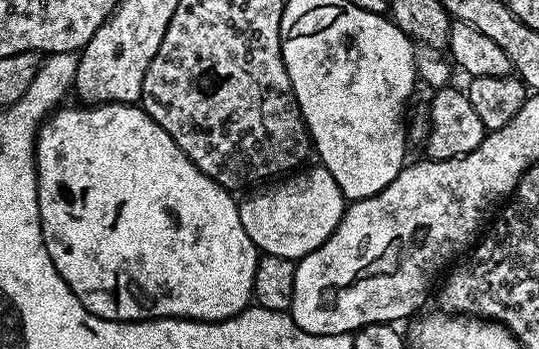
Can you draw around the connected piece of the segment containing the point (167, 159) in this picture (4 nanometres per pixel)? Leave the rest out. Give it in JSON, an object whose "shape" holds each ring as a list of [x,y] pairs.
{"shape":[[[92,103],[92,104],[89,104],[89,105],[88,105],[88,106],[87,106],[87,107],[80,107],[80,108],[84,108],[84,109],[68,109],[68,108],[69,108],[69,107],[61,107],[61,108],[59,108],[59,109],[57,109],[57,110],[55,110],[55,112],[53,112],[53,113],[52,113],[52,114],[51,114],[51,116],[49,116],[49,118],[48,118],[48,120],[47,120],[47,121],[45,121],[45,122],[44,122],[44,124],[43,124],[43,125],[41,125],[41,126],[40,126],[40,132],[39,132],[39,133],[37,133],[37,135],[36,135],[36,178],[37,178],[37,179],[38,179],[38,211],[39,211],[39,212],[40,212],[40,226],[41,226],[41,227],[42,227],[42,239],[43,239],[43,240],[44,240],[44,242],[45,242],[45,243],[46,243],[46,251],[47,251],[47,252],[48,252],[48,254],[49,254],[49,255],[50,255],[50,259],[51,259],[51,260],[52,260],[52,262],[53,262],[53,263],[54,263],[54,267],[55,267],[55,268],[56,268],[56,270],[57,270],[57,271],[58,271],[58,275],[62,275],[62,279],[66,279],[66,283],[67,283],[67,284],[68,284],[68,286],[69,286],[69,287],[70,287],[70,291],[74,291],[74,295],[75,295],[75,296],[76,296],[76,297],[77,297],[77,298],[78,298],[78,299],[79,299],[79,300],[80,300],[80,301],[81,301],[81,302],[82,302],[82,304],[84,304],[84,306],[85,306],[85,307],[87,307],[87,309],[89,309],[89,311],[91,311],[91,312],[92,312],[92,313],[93,313],[93,314],[94,314],[94,315],[98,315],[98,316],[99,316],[99,317],[101,317],[101,318],[102,318],[102,319],[106,319],[106,320],[107,320],[107,321],[155,321],[155,320],[157,320],[157,319],[159,319],[159,318],[162,318],[162,317],[179,317],[179,318],[181,318],[181,319],[183,319],[183,320],[185,320],[185,321],[225,321],[225,320],[226,320],[226,319],[230,319],[230,318],[231,318],[231,317],[237,317],[237,316],[238,316],[238,315],[239,315],[239,313],[241,313],[241,311],[242,311],[242,310],[243,310],[243,309],[246,309],[246,308],[249,308],[249,305],[250,305],[250,286],[251,286],[251,283],[252,283],[252,274],[253,274],[253,273],[255,273],[255,271],[257,271],[257,263],[258,263],[258,262],[260,262],[260,258],[261,258],[261,256],[262,256],[262,255],[261,255],[261,253],[260,253],[260,251],[259,251],[259,249],[258,249],[258,247],[257,247],[257,245],[256,245],[256,244],[254,244],[254,243],[252,243],[252,240],[251,240],[251,239],[250,239],[250,235],[246,235],[246,227],[242,227],[242,219],[241,219],[241,218],[240,218],[240,206],[239,206],[239,204],[238,204],[238,201],[237,201],[237,198],[235,198],[235,199],[234,199],[234,198],[232,198],[232,197],[235,197],[235,196],[233,196],[233,194],[232,194],[232,193],[231,193],[231,192],[229,192],[229,190],[227,190],[227,189],[225,189],[225,188],[224,188],[224,186],[222,186],[222,185],[220,185],[220,184],[218,184],[218,182],[216,182],[216,181],[215,181],[215,180],[214,180],[214,179],[210,179],[210,178],[209,178],[209,177],[208,177],[208,176],[206,176],[206,174],[205,174],[205,173],[204,173],[204,172],[202,172],[202,170],[201,170],[201,169],[199,169],[199,168],[198,168],[198,167],[194,167],[194,163],[193,163],[193,162],[192,162],[192,161],[191,161],[191,160],[190,160],[190,158],[188,158],[188,157],[187,157],[187,156],[186,156],[186,154],[185,154],[185,153],[183,153],[183,152],[182,152],[182,151],[181,151],[181,149],[180,149],[180,148],[179,148],[179,147],[178,147],[178,143],[174,143],[174,139],[170,139],[170,135],[166,135],[166,131],[165,131],[165,130],[164,130],[164,128],[162,128],[162,127],[161,127],[161,125],[159,125],[159,123],[158,123],[158,122],[157,122],[157,121],[156,121],[156,120],[155,120],[155,119],[154,119],[154,118],[153,118],[153,117],[152,117],[152,116],[151,116],[151,115],[150,115],[150,114],[148,114],[148,113],[146,113],[146,112],[144,112],[144,110],[143,110],[143,108],[141,108],[141,106],[140,106],[140,105],[139,105],[139,104],[136,104],[136,103],[133,103],[133,104],[131,104],[131,105],[117,105],[117,104],[115,104],[115,103]]]}

